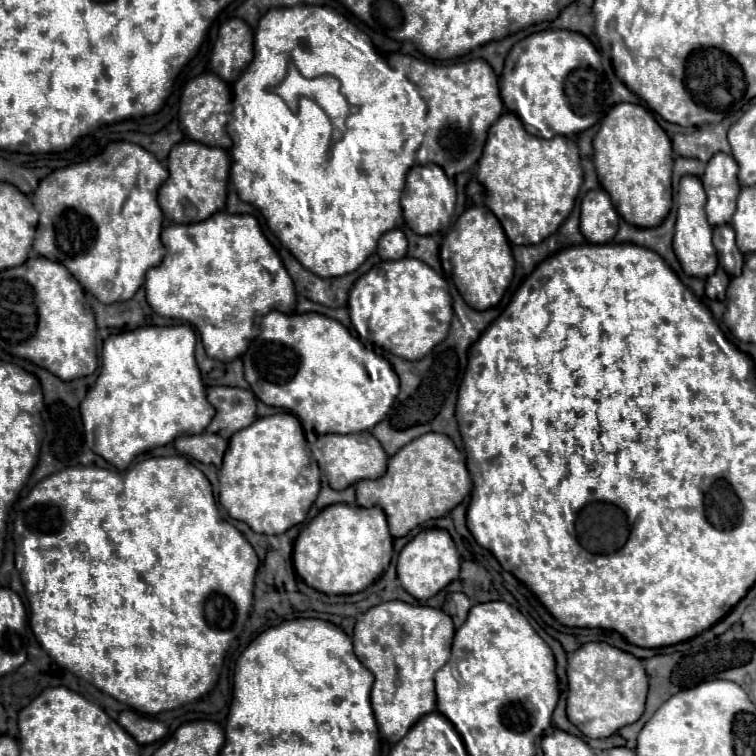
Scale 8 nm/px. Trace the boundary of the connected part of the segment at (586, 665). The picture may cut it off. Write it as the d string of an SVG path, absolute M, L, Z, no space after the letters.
M595 641L579 647L569 655L567 665L569 677L569 699L567 715L573 725L581 729L587 737L611 737L625 725L635 723L643 709L647 697L647 673L643 661L635 655L617 649L609 643Z

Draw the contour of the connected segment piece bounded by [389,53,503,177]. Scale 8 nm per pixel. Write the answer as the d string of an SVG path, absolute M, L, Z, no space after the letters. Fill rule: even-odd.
M393 53L391 57L389 57L389 61L391 61L391 65L393 67L397 67L397 69L405 69L405 75L409 77L409 81L413 81L417 87L419 87L419 95L423 97L423 101L425 101L425 105L427 105L427 113L425 113L425 117L423 117L423 121L421 121L421 125L419 125L419 129L421 129L421 133L423 133L423 140L424 140L424 129L425 131L425 141L421 141L421 147L419 147L419 151L417 151L417 163L419 165L427 165L427 163L435 163L435 165L441 165L441 169L445 169L445 173L449 175L449 177L455 177L455 175L459 175L459 173L465 173L465 171L469 171L469 169L473 169L475 167L475 163L481 159L481 153L483 153L483 145L485 145L485 139L487 139L487 131L489 131L489 127L499 119L499 115L503 113L503 103L501 103L501 97L499 97L499 79L497 79L497 75L493 73L493 69L491 69L491 65L487 63L487 61L483 61L483 59L473 59L473 61L467 61L467 63L455 63L455 65L435 65L435 63L431 63L431 61L419 61L419 59L413 59L413 57L409 57L409 55L401 55L401 53Z

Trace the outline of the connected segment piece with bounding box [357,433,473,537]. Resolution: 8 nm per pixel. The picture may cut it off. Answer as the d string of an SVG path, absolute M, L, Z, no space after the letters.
M425 433L389 457L387 471L379 479L357 483L357 503L361 507L381 507L387 515L393 537L405 537L417 525L447 515L472 491L465 455L443 433Z

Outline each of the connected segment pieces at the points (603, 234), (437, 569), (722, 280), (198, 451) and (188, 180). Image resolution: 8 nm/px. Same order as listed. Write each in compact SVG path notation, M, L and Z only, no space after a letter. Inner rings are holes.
M589 191L581 203L581 233L591 243L609 243L619 227L619 215L605 191Z
M423 529L415 539L411 539L397 557L397 577L403 589L419 601L431 599L445 585L449 585L459 575L461 557L455 549L451 535L445 529Z
M721 268L707 278L705 292L710 299L724 301L726 299L726 289L730 282L730 277Z
M201 433L201 435L185 435L175 439L175 449L181 455L187 455L189 459L195 459L199 463L213 463L220 469L223 462L223 451L227 449L227 443L223 445L223 439L211 433Z
M181 141L169 153L169 179L159 189L159 207L175 223L197 223L225 207L231 155L221 147Z

